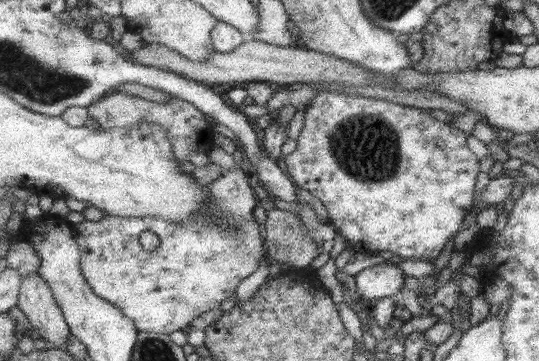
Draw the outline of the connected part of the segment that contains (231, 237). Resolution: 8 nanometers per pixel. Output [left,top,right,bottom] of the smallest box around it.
[73,123,264,335]

